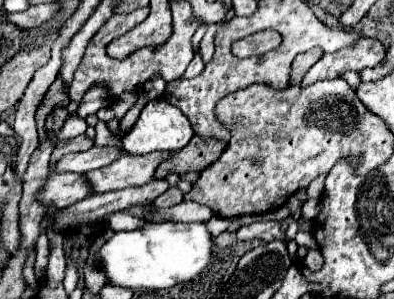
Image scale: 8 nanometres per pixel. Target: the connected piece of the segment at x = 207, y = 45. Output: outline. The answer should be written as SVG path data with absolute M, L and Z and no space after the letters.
M209 25L207 31L205 31L205 35L203 35L203 39L201 39L201 45L199 45L205 63L209 63L211 61L211 55L213 55L213 37L215 37L215 31L217 31L217 27L215 25Z

